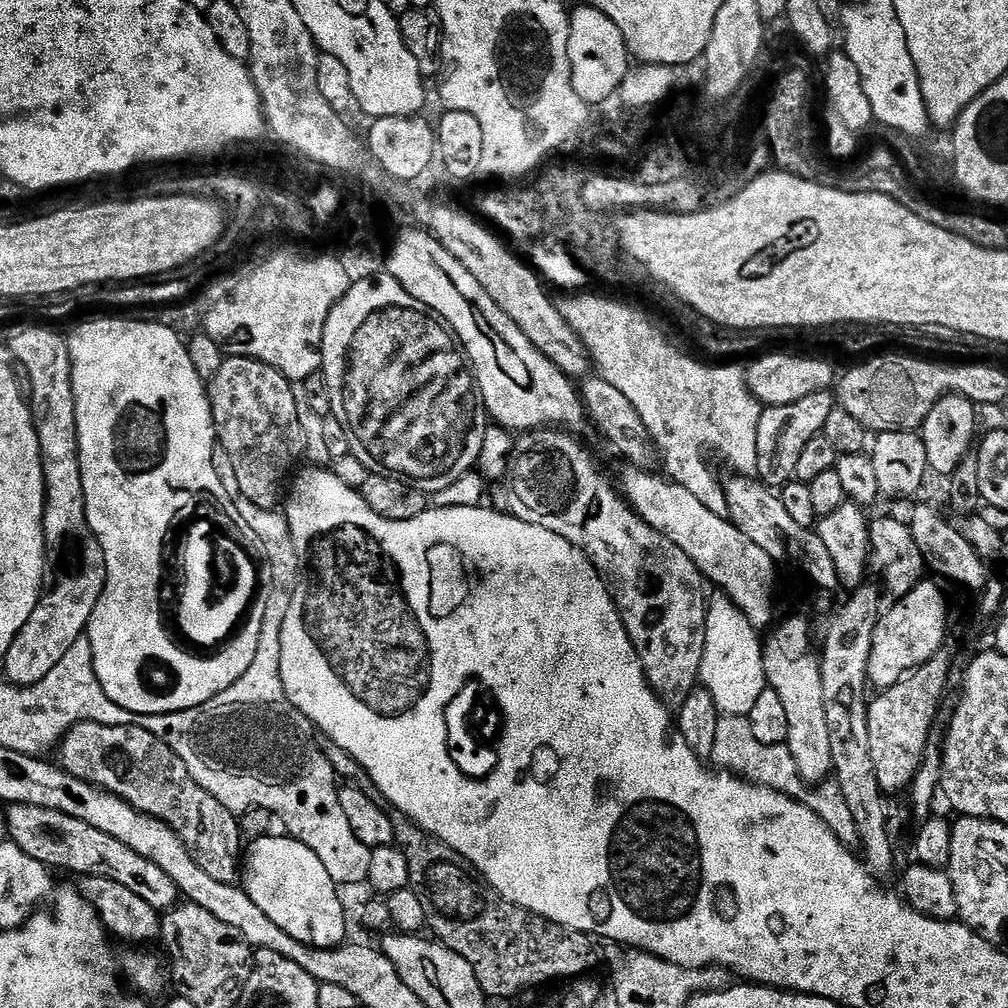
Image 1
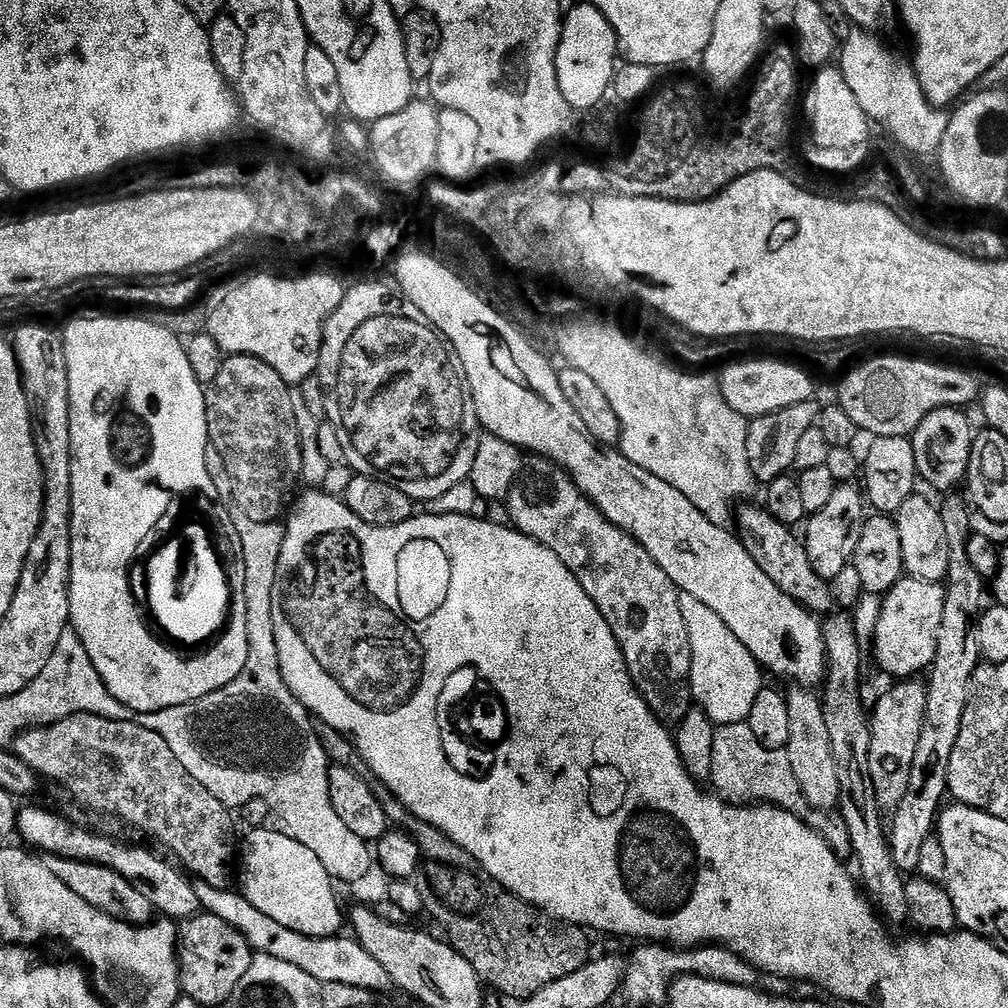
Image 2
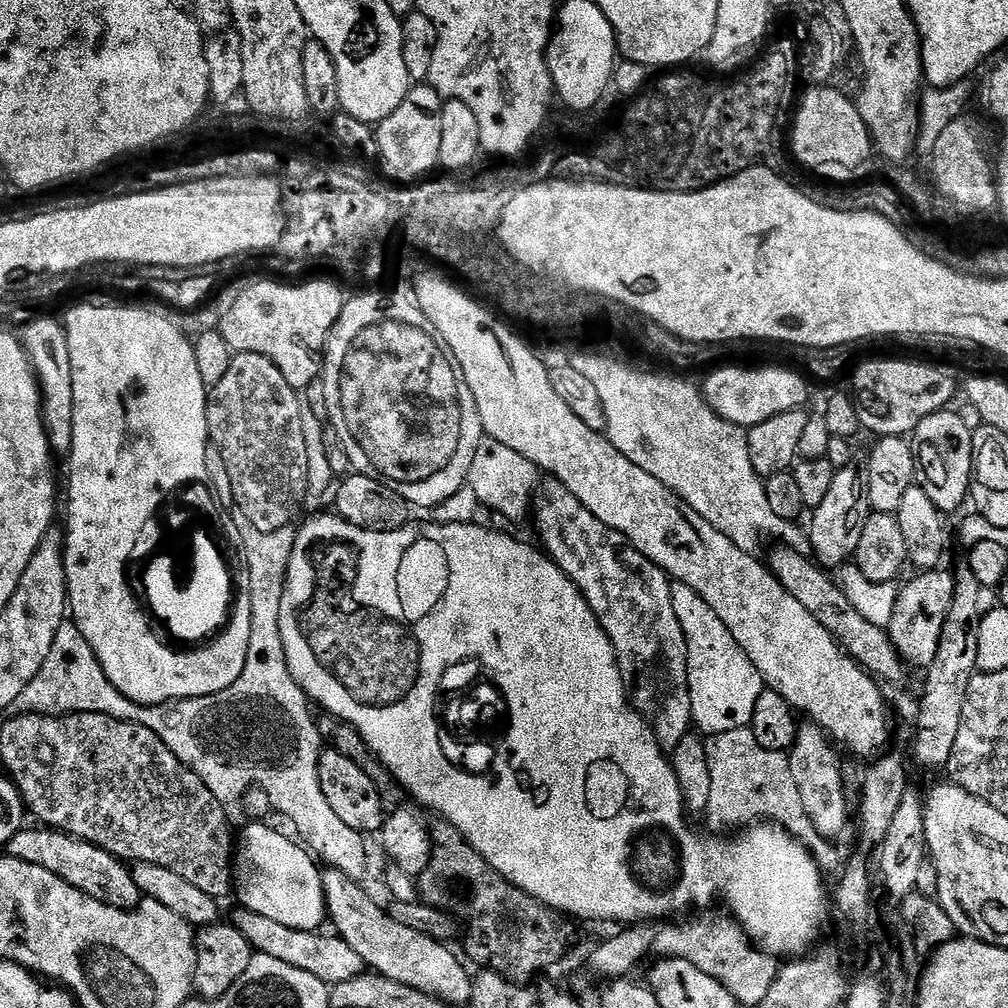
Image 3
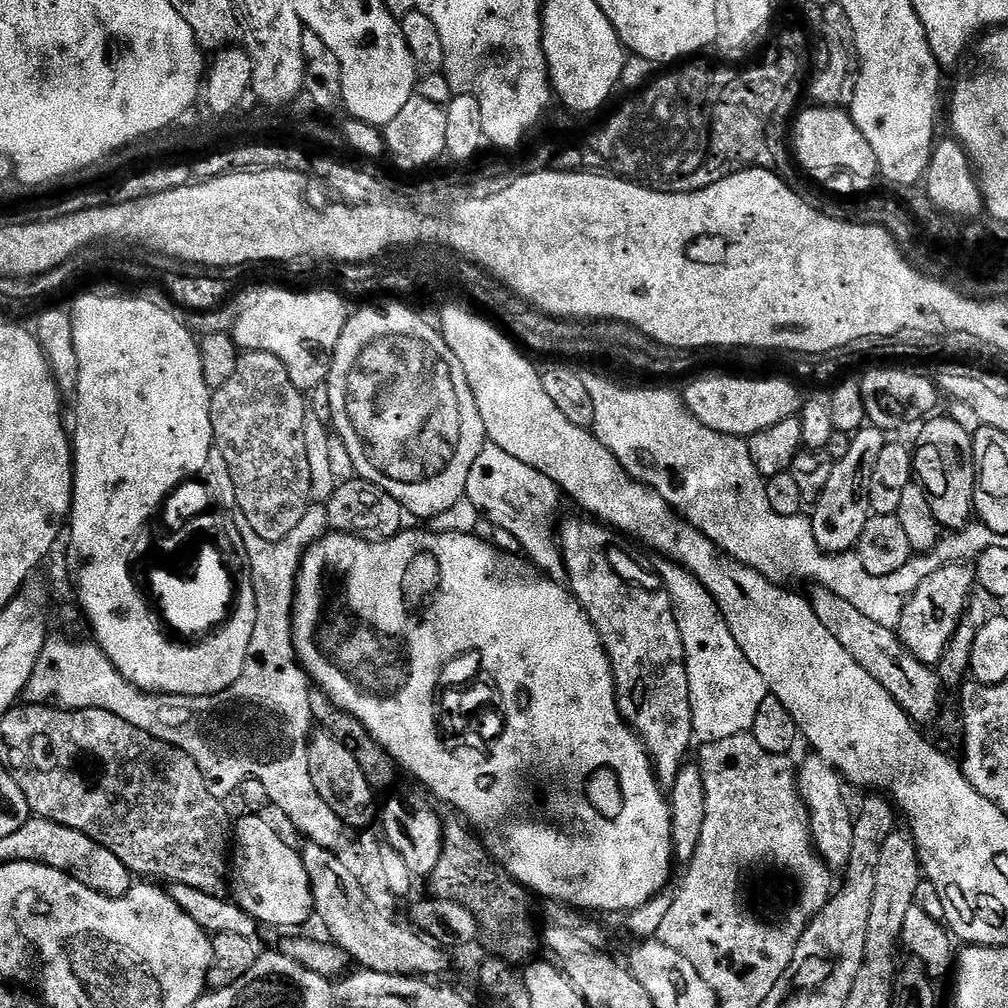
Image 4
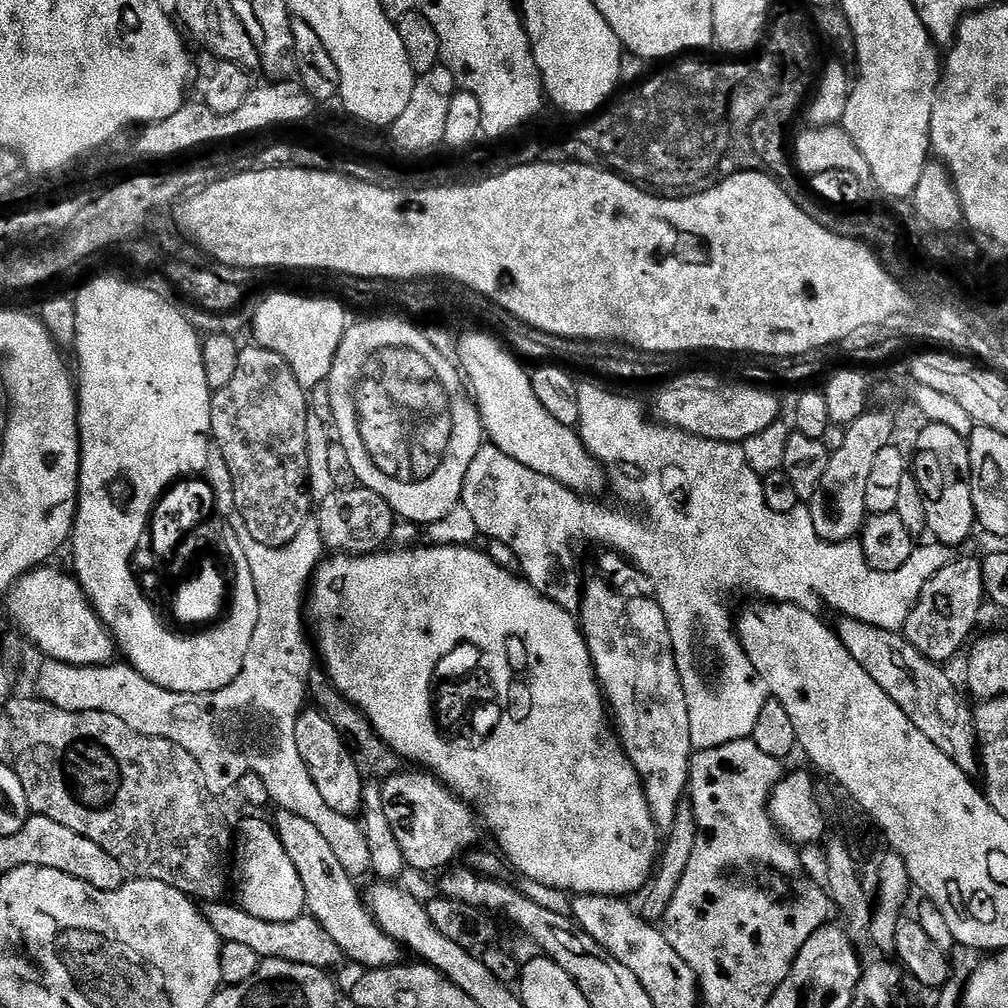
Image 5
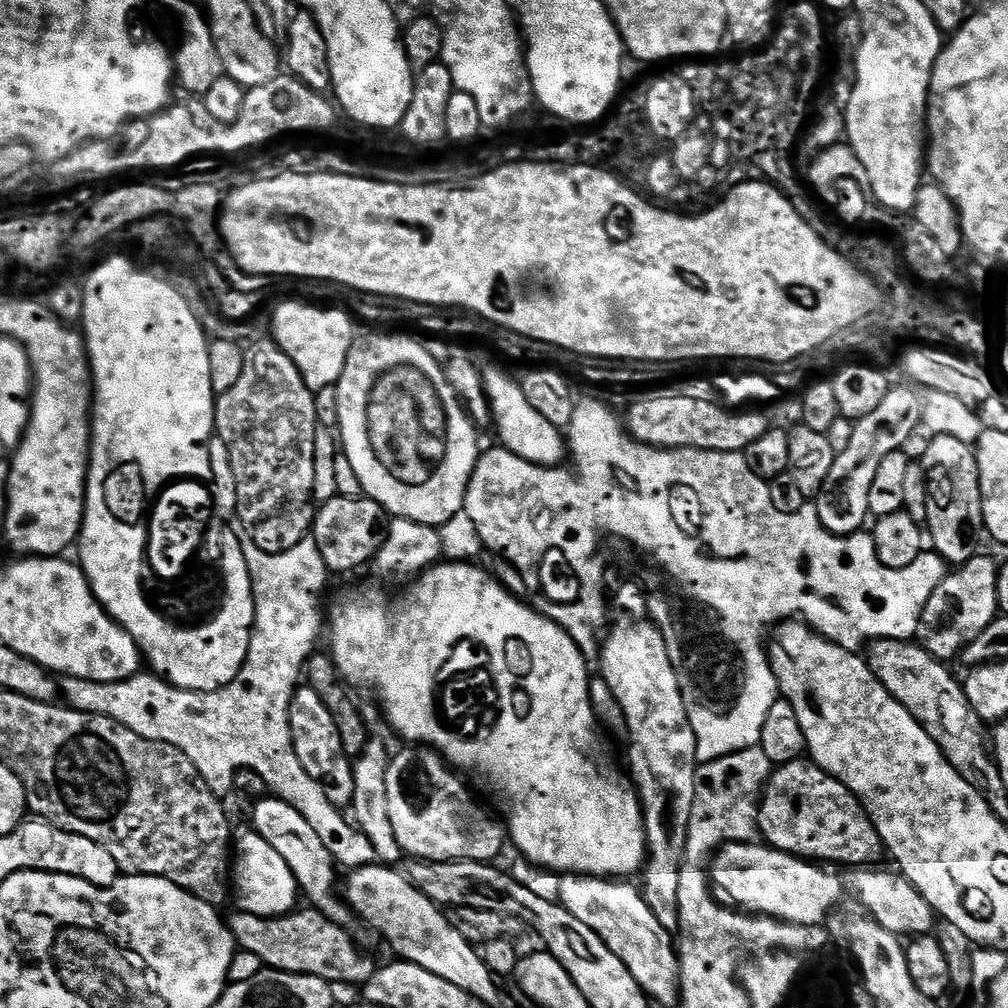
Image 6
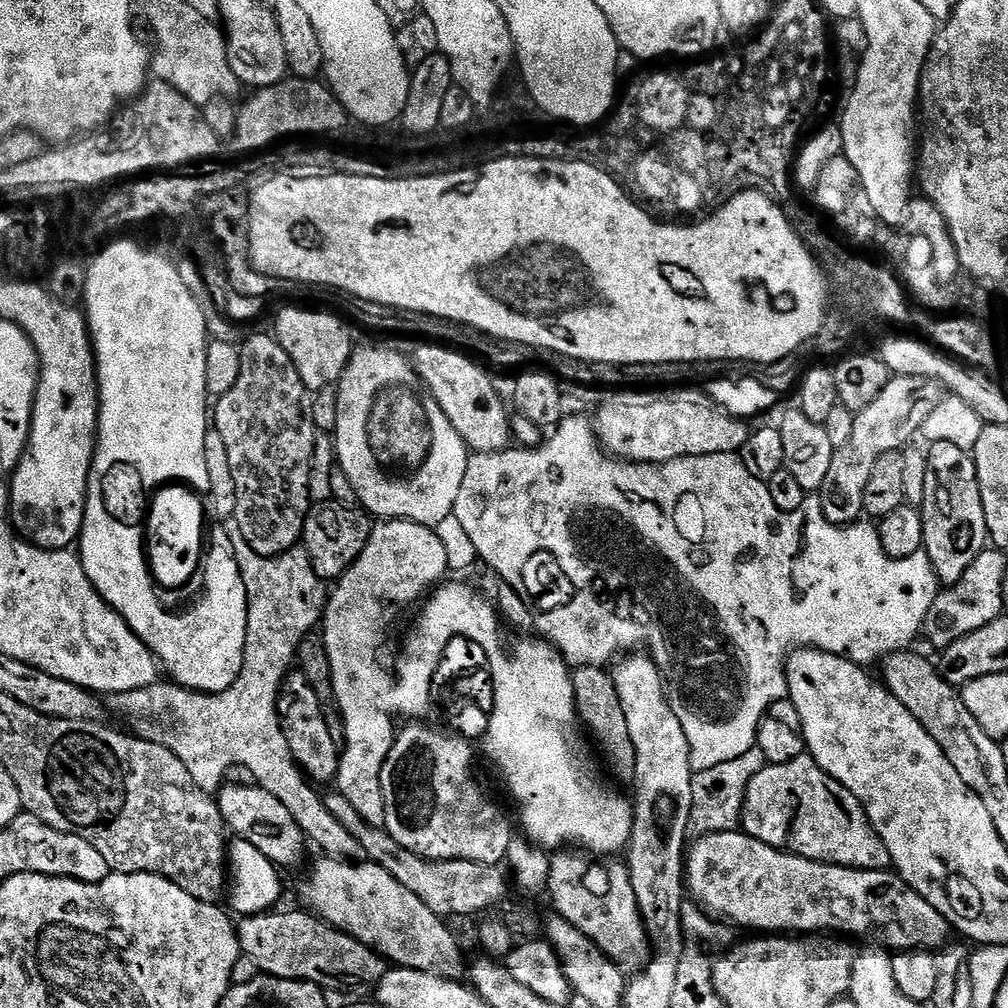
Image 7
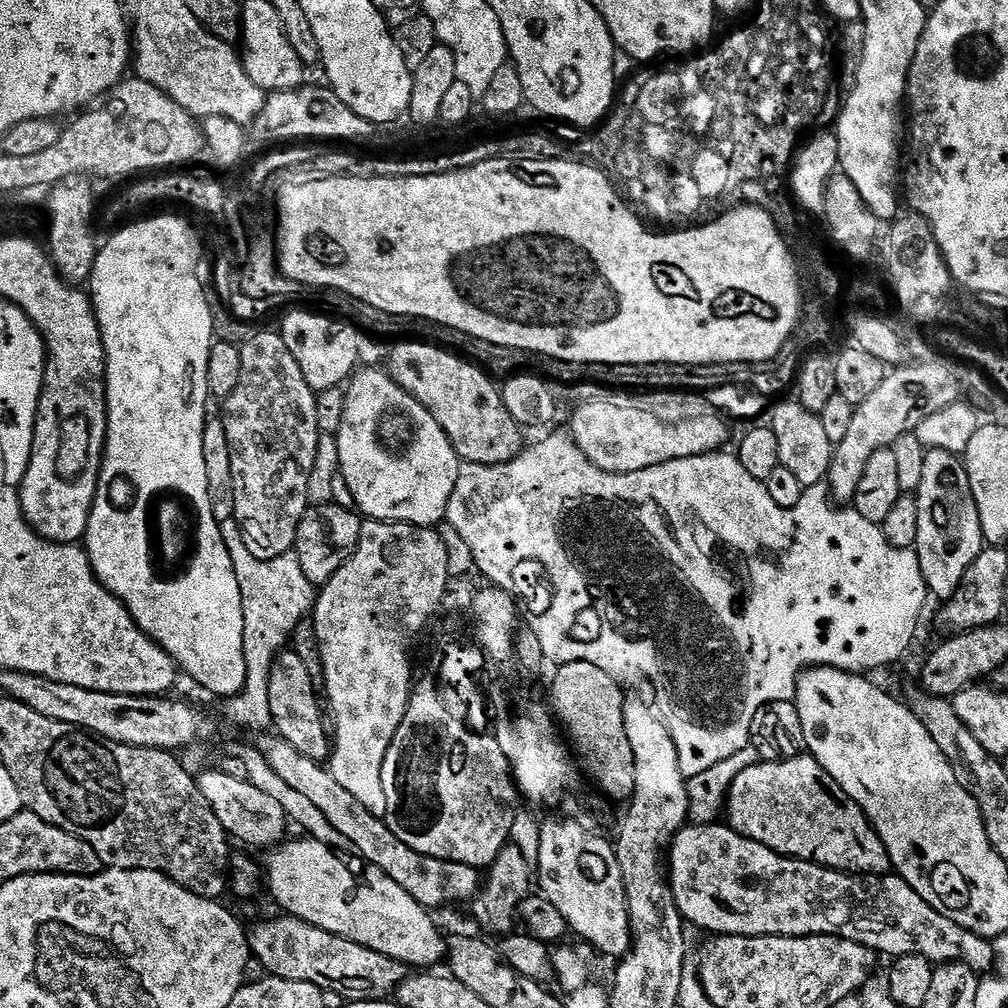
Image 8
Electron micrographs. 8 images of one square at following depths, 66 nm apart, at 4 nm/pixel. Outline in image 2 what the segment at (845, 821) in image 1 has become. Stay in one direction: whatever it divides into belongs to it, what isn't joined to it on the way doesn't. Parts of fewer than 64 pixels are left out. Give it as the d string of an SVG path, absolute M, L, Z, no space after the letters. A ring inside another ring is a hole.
M747 722L722 724L717 727L714 734L714 762L710 784L721 800L741 806L763 802L775 804L777 808L785 808L787 812L792 812L815 832L819 832L820 837L827 840L837 856L844 858L852 852L850 833L843 818L839 814L825 814L813 808L811 802L802 794L798 786L798 778L794 778L794 770L790 770L790 758L787 751L783 748L762 746L762 742L754 738L754 730L750 730Z

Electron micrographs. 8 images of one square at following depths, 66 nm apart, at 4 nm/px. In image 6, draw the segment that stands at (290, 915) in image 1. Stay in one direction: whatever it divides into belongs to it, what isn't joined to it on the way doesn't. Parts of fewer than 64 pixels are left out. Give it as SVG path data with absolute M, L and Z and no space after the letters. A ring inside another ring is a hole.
M251 826L237 827L234 832L234 867L230 872L230 892L234 897L235 907L241 912L255 916L286 916L297 907L298 889L296 879L286 866L286 861L278 855L278 850L262 838Z

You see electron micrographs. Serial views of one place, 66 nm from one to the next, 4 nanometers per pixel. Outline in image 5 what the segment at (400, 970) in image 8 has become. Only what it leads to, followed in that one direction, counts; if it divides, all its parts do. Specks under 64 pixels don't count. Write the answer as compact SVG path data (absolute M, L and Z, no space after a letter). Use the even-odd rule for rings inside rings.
M208 902L202 908L204 917L210 926L214 926L221 941L230 944L242 942L242 946L250 946L261 960L285 960L325 970L336 970L344 964L346 957L338 942L334 942L334 938L330 938L324 927L311 916L305 914L290 922L266 922L262 918L254 918L254 914L246 914L235 903L228 903Z

